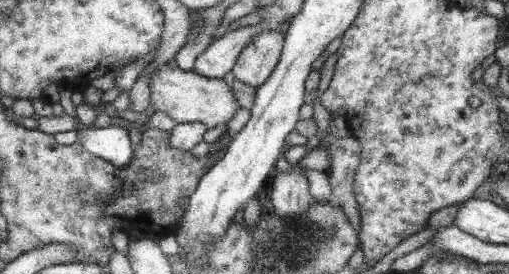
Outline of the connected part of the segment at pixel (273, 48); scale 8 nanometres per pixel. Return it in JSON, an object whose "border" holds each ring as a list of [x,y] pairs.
{"border":[[[278,29],[258,33],[239,54],[233,75],[245,85],[259,88],[276,72],[283,55],[285,35]]]}

